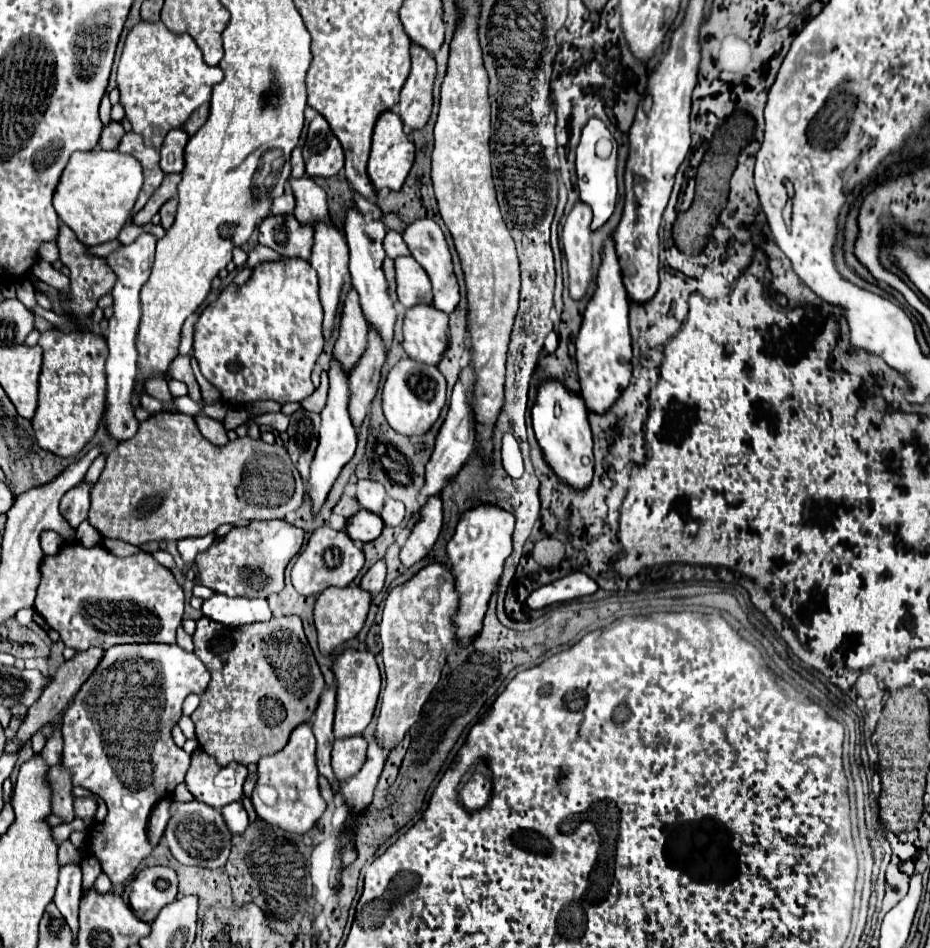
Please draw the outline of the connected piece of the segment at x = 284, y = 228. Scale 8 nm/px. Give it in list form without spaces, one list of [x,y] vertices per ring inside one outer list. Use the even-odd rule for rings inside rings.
[[[268,215],[258,231],[258,241],[272,247],[282,257],[310,257],[314,229],[310,225],[300,225],[294,215]]]

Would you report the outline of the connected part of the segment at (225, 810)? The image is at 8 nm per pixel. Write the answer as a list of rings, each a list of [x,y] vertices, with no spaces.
[[[234,801],[220,809],[222,817],[226,819],[226,825],[230,825],[232,833],[242,833],[248,827],[248,813],[240,801]]]

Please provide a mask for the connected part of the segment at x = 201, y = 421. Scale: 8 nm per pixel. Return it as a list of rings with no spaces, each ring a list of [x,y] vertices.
[[[196,415],[194,421],[196,421],[200,433],[202,433],[210,443],[214,443],[214,445],[224,445],[224,443],[228,441],[226,429],[224,429],[224,425],[222,425],[220,421],[214,421],[214,419],[206,417],[206,415]]]

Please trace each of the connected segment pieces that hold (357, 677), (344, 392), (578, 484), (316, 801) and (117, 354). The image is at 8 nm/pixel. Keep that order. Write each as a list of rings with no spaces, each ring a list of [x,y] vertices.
[[[344,649],[332,661],[332,671],[336,677],[336,717],[334,717],[334,737],[344,739],[352,735],[362,735],[374,715],[376,699],[380,693],[380,671],[372,651],[364,649]]]
[[[332,361],[328,403],[322,411],[320,443],[318,443],[318,449],[314,453],[314,459],[312,459],[312,465],[310,465],[310,479],[308,479],[308,497],[312,501],[312,513],[314,515],[318,515],[320,507],[324,505],[324,501],[326,501],[334,481],[338,479],[342,467],[354,457],[354,451],[356,451],[356,431],[350,423],[346,407],[348,407],[348,375],[338,367],[338,363]]]
[[[546,381],[540,385],[538,401],[532,409],[532,425],[536,441],[542,449],[544,461],[554,475],[574,491],[584,491],[592,483],[594,455],[592,455],[592,431],[588,425],[588,413],[580,395],[570,393],[558,381]]]
[[[308,723],[304,725],[298,725],[292,735],[290,735],[290,741],[288,745],[270,755],[270,757],[262,757],[258,761],[258,787],[260,785],[270,785],[278,791],[280,799],[276,805],[268,807],[266,803],[262,803],[262,799],[258,797],[258,793],[252,793],[252,803],[258,811],[258,815],[266,821],[266,823],[272,823],[288,833],[306,833],[308,829],[314,827],[314,823],[320,819],[320,815],[324,813],[326,809],[326,803],[320,795],[320,789],[318,789],[318,769],[316,769],[316,759],[314,759],[314,753],[316,753],[316,739],[312,735],[312,729]]]
[[[142,233],[134,243],[126,247],[118,247],[106,257],[106,263],[112,267],[116,273],[116,285],[112,289],[114,295],[114,317],[108,321],[108,359],[106,359],[106,409],[104,409],[104,427],[110,433],[112,439],[126,441],[136,435],[138,431],[138,421],[134,417],[134,407],[132,407],[132,389],[134,389],[134,375],[138,371],[136,367],[136,331],[138,331],[138,319],[142,315],[140,311],[140,289],[150,277],[152,261],[154,261],[154,247],[156,247],[156,237],[152,233]]]

